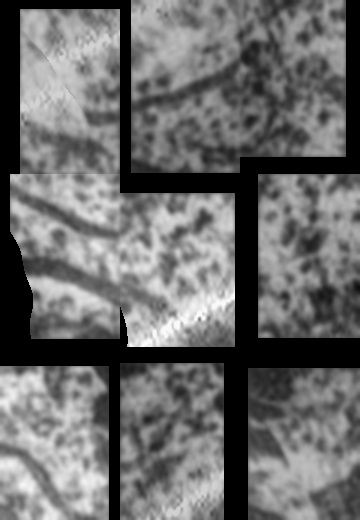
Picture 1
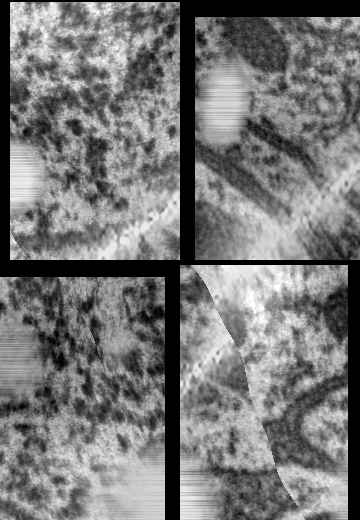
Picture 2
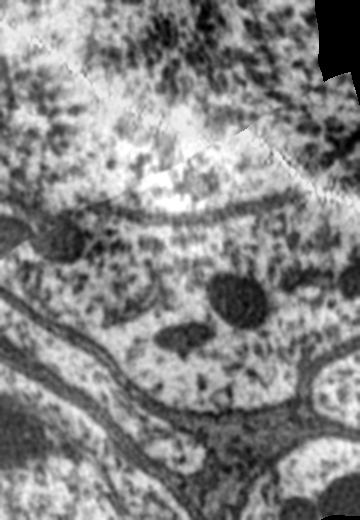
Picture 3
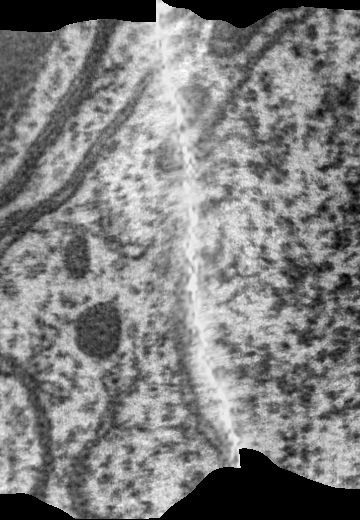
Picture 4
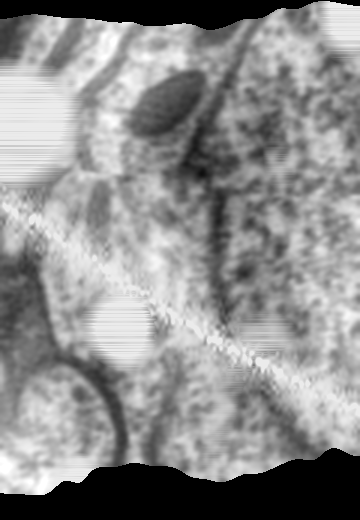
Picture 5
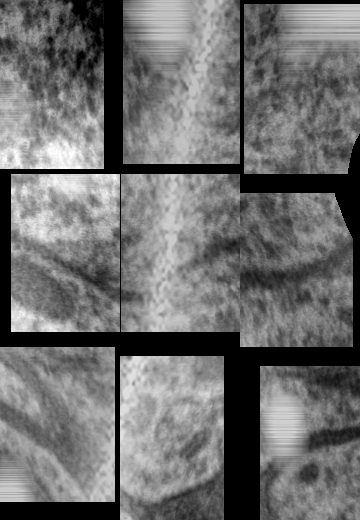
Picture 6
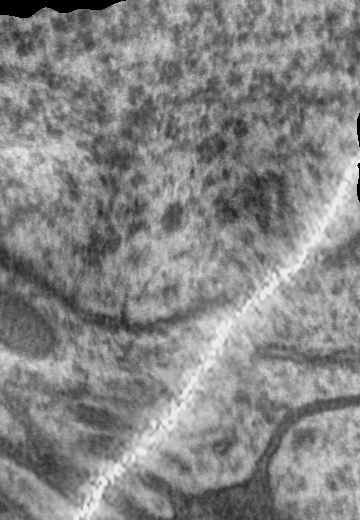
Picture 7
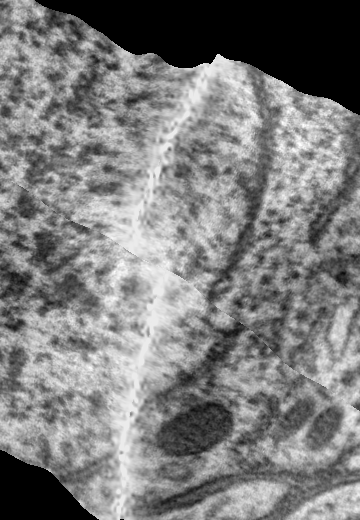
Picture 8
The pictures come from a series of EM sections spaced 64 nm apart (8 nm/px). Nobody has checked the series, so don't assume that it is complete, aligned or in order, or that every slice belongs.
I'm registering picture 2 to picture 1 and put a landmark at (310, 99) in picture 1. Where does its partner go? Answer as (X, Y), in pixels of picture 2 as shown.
(86, 389)

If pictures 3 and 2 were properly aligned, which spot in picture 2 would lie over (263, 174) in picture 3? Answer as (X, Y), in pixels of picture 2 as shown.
(91, 209)

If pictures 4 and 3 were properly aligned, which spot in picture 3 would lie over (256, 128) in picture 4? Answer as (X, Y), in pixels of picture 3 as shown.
(23, 167)

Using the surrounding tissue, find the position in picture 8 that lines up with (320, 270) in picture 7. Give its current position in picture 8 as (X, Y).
(271, 143)

